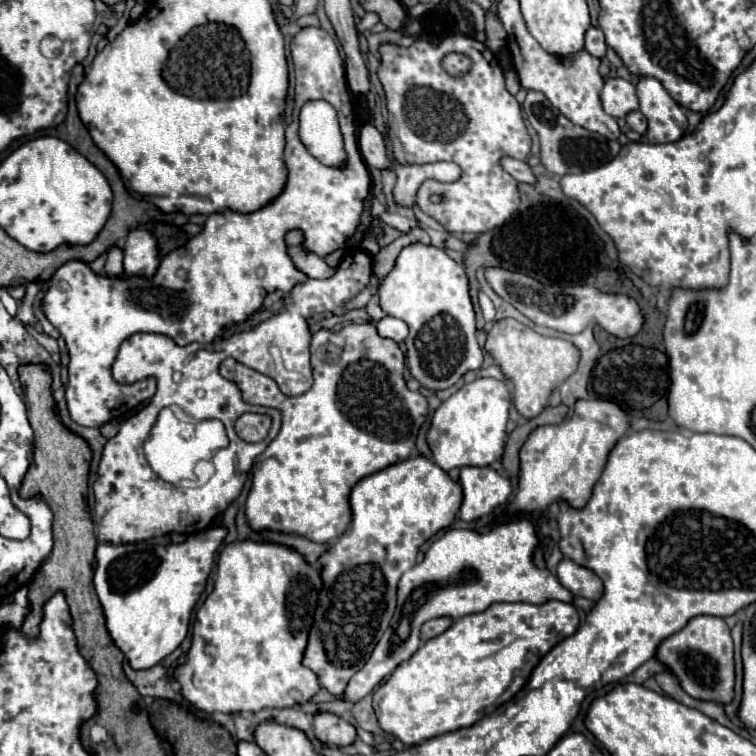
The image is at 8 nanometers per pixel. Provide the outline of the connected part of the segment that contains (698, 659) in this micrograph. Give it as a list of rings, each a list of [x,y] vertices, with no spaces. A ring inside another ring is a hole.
[[[696,616],[680,632],[666,638],[658,648],[660,662],[668,664],[682,688],[698,700],[726,704],[734,696],[734,648],[730,628],[720,616]]]

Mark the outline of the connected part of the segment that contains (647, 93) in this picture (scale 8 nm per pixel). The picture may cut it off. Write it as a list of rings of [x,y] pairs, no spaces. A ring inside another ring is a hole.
[[[640,78],[638,82],[640,112],[648,120],[646,138],[650,144],[670,144],[686,134],[688,120],[680,104],[654,78]]]

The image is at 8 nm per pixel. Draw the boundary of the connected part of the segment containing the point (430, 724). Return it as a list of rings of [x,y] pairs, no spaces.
[[[550,600],[542,606],[534,604],[498,604],[494,602],[484,612],[468,614],[456,620],[444,634],[424,642],[408,660],[400,662],[392,676],[374,692],[372,704],[378,724],[384,732],[404,742],[406,746],[416,746],[422,740],[454,732],[460,728],[470,728],[480,718],[514,698],[528,682],[532,670],[542,660],[550,648],[554,648],[564,638],[572,636],[580,624],[578,612],[572,604]]]

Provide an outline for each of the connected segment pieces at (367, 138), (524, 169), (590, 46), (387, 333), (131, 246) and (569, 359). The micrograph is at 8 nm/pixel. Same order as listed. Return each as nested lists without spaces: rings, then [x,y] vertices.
[[[364,124],[364,128],[360,130],[358,146],[360,146],[360,154],[364,156],[368,166],[374,166],[378,170],[390,168],[390,160],[386,156],[384,140],[382,140],[380,132],[374,128],[374,124]]]
[[[504,156],[504,158],[500,160],[500,164],[502,164],[502,168],[504,168],[510,176],[514,176],[518,182],[534,184],[534,174],[532,174],[532,170],[530,170],[530,166],[528,166],[526,162],[516,160],[516,158],[508,158],[508,156]]]
[[[588,28],[586,30],[586,42],[584,42],[584,50],[596,58],[602,58],[606,54],[606,42],[604,42],[604,34],[600,28]]]
[[[384,316],[382,320],[376,322],[376,330],[382,338],[390,338],[394,342],[404,342],[408,336],[408,326],[392,316]]]
[[[142,228],[132,230],[124,246],[124,276],[152,278],[158,264],[160,264],[160,256],[154,236]]]
[[[504,318],[494,322],[492,330],[486,336],[486,352],[492,354],[496,364],[500,366],[504,378],[512,382],[512,402],[520,416],[534,418],[538,416],[552,390],[564,382],[578,366],[578,350],[572,342],[562,338],[548,338],[536,334],[532,328],[512,320]]]

